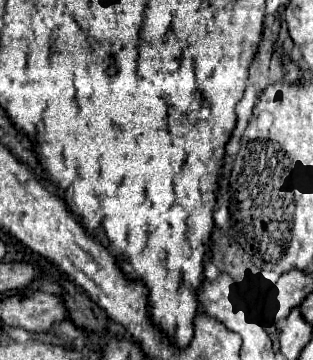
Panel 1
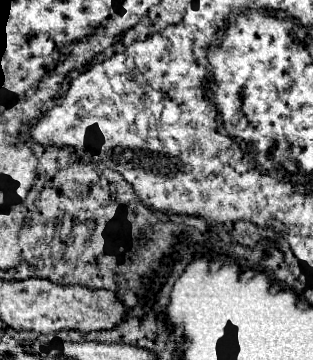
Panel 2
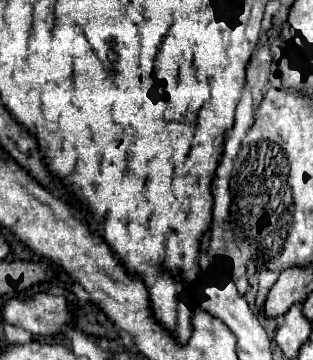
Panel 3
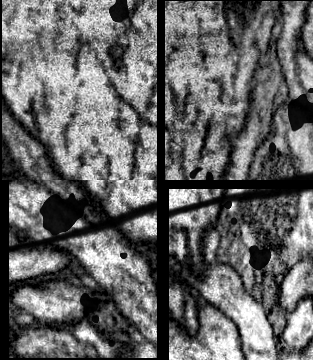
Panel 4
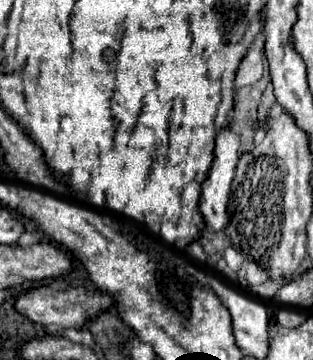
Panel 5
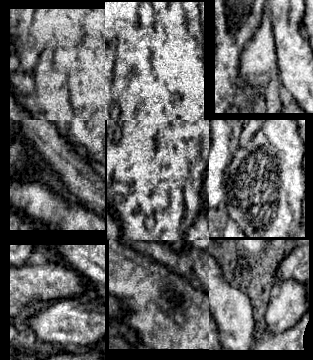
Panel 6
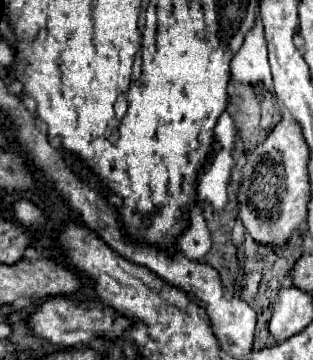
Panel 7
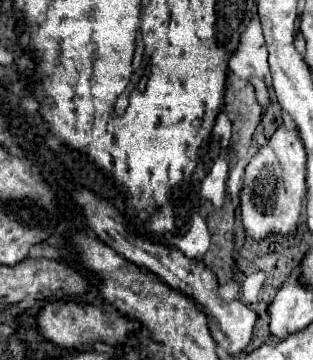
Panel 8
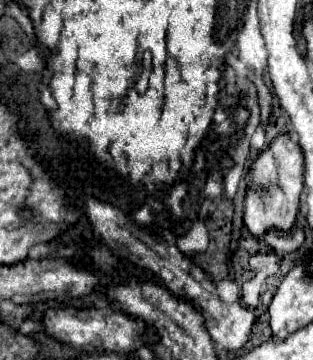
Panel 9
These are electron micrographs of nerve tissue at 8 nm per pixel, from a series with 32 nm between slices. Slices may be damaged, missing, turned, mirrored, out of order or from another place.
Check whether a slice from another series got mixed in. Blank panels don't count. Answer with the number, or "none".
2

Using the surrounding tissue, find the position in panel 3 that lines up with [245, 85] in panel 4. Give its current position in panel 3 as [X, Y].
[235, 77]

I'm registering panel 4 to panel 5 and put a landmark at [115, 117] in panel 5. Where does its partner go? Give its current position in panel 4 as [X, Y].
[123, 117]

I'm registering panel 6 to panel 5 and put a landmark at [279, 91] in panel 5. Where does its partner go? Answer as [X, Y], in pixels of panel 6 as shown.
[287, 77]

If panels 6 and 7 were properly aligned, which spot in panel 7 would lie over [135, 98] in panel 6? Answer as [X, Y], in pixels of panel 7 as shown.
[140, 96]

